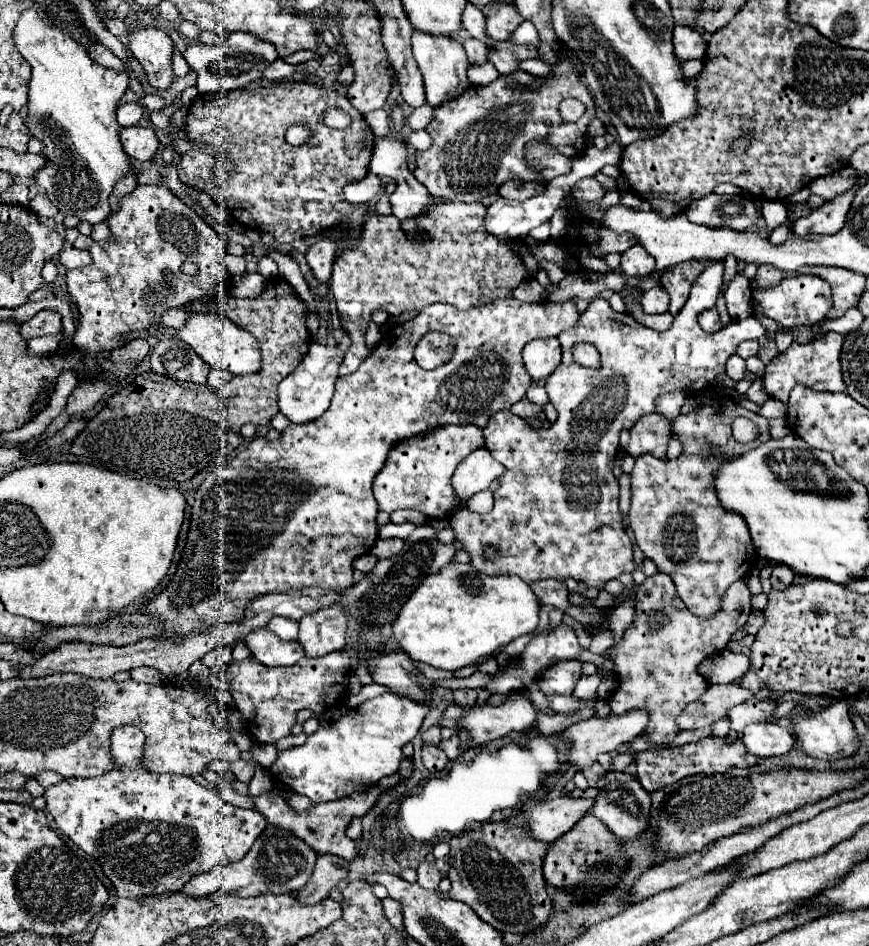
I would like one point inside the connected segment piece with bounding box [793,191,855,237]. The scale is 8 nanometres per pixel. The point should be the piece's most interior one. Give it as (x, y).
(829, 218)

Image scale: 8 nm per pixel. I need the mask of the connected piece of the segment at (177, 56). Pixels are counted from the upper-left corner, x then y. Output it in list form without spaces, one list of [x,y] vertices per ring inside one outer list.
[[[173,47],[173,71],[177,71],[177,75],[187,75],[189,73],[189,65],[183,59],[181,51],[177,47]]]

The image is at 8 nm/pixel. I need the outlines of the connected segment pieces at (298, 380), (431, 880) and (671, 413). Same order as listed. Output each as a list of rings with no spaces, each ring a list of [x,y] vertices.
[[[311,343],[309,351],[303,357],[303,361],[299,363],[299,367],[279,383],[279,411],[291,423],[309,423],[327,411],[331,397],[333,397],[335,381],[339,377],[339,365],[341,365],[343,357],[345,357],[345,353],[339,347]]]
[[[429,853],[427,859],[419,865],[417,875],[419,875],[417,883],[419,883],[421,887],[425,887],[425,889],[437,889],[437,887],[439,887],[441,873],[437,871],[437,867],[435,867],[435,857],[433,857],[431,853]]]
[[[665,393],[657,399],[655,413],[661,413],[669,419],[675,419],[683,407],[683,401],[685,401],[685,393]]]

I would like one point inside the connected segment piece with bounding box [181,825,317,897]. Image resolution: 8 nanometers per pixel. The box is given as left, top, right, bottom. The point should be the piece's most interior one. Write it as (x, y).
(280, 862)

